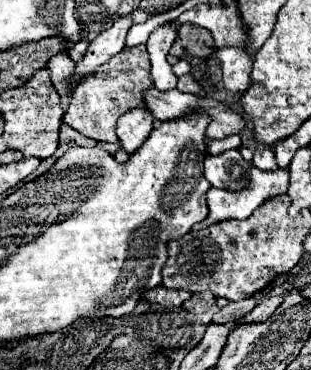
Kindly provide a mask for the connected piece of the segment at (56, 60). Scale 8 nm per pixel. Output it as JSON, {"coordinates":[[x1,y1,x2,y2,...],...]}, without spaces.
{"coordinates":[[61,51,59,55,53,55,53,57,47,61,47,69,49,69,49,73,51,73,51,81,53,81,53,85,57,87,59,95,65,97,65,95,67,95,67,91,65,91,67,79,73,75,75,63,71,61,71,57,69,57,65,51]]}

